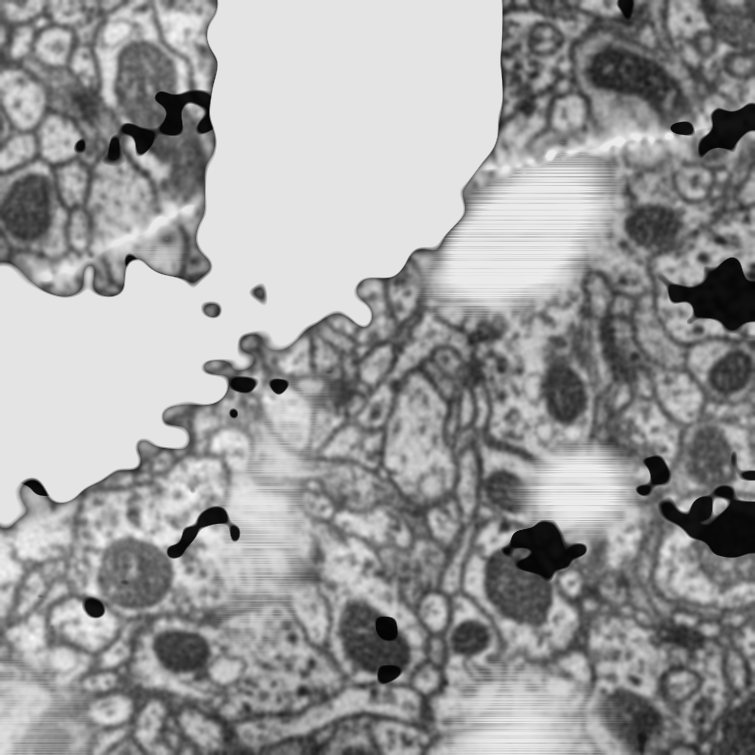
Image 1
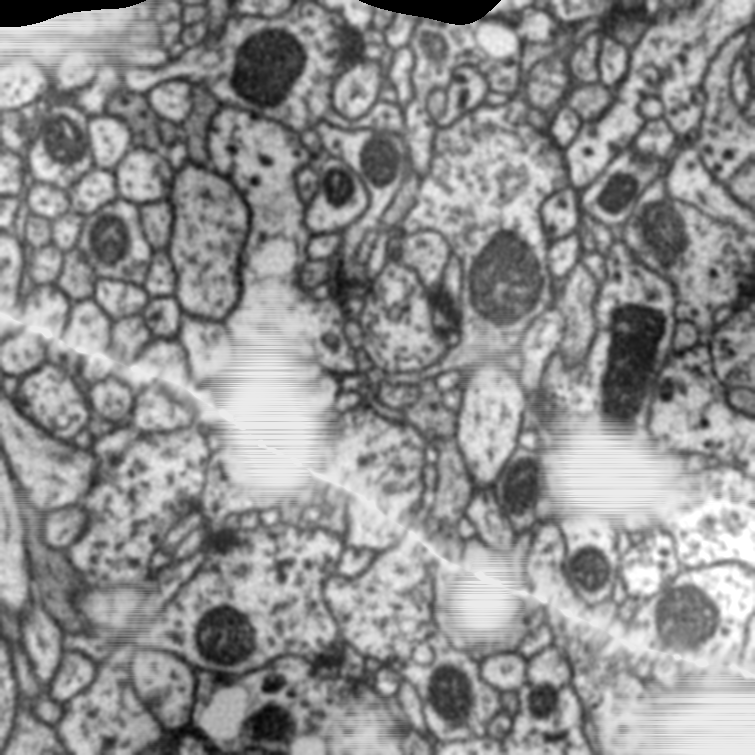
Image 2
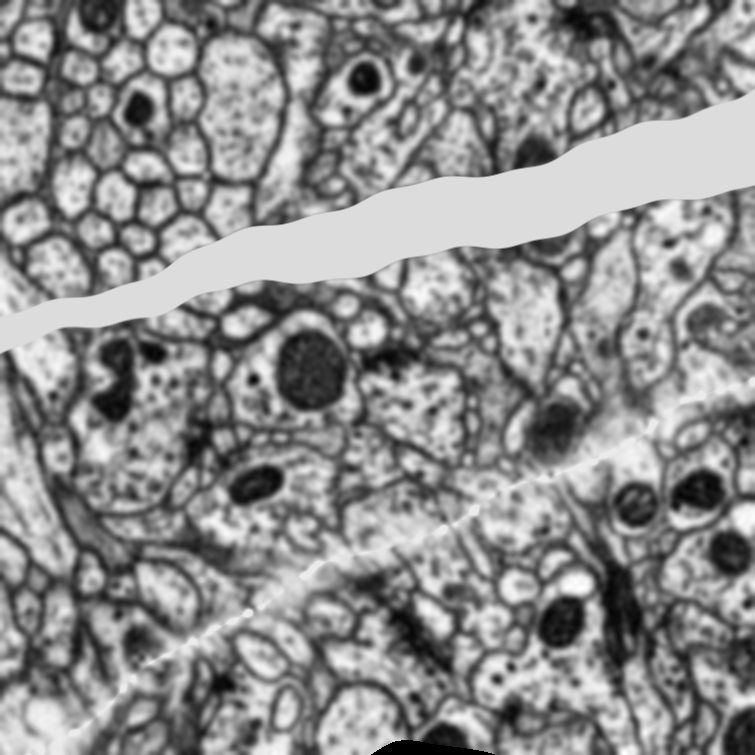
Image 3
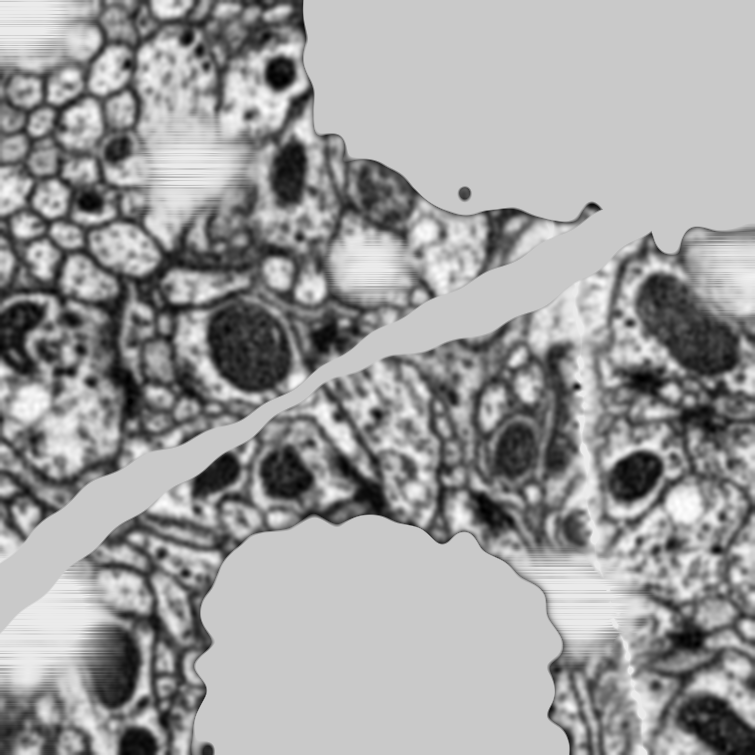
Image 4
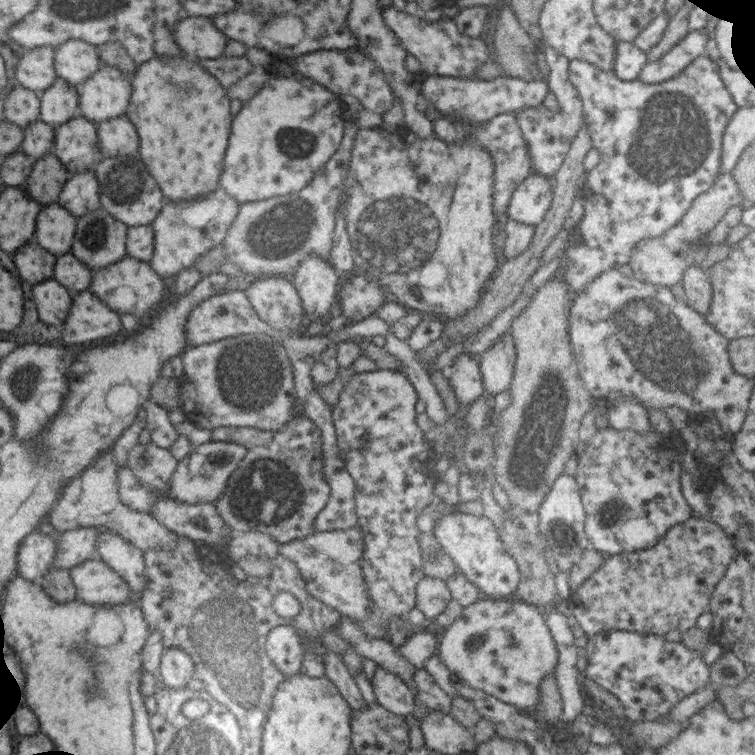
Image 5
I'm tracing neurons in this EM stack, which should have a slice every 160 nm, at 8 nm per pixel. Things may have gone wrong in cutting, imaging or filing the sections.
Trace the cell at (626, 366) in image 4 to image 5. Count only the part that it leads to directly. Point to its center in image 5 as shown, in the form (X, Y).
(631, 340)

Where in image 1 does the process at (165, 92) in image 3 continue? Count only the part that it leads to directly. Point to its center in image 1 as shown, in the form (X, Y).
(27, 209)

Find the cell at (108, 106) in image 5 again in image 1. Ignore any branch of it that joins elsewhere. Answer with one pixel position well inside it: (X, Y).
(60, 140)

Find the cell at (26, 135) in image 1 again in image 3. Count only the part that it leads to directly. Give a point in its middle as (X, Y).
(127, 58)

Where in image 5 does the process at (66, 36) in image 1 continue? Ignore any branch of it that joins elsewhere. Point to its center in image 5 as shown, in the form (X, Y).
(198, 36)

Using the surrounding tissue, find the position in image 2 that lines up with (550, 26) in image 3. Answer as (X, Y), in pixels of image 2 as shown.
(517, 144)

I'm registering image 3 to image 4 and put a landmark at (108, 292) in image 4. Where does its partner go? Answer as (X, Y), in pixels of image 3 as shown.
(182, 326)

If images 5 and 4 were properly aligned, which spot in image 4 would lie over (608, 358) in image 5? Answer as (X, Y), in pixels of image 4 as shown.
(626, 332)

